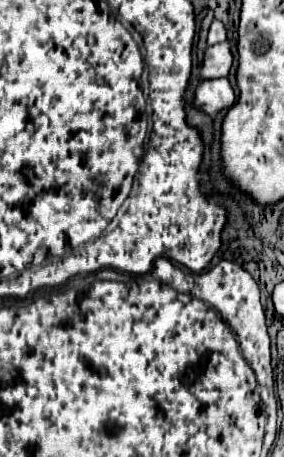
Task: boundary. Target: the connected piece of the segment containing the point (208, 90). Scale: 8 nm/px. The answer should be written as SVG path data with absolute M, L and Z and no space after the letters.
M224 77L222 79L206 79L206 81L198 83L192 105L198 111L214 115L218 111L228 109L234 103L234 99L236 99L236 95L234 95L234 89L230 87L228 79L224 79Z

